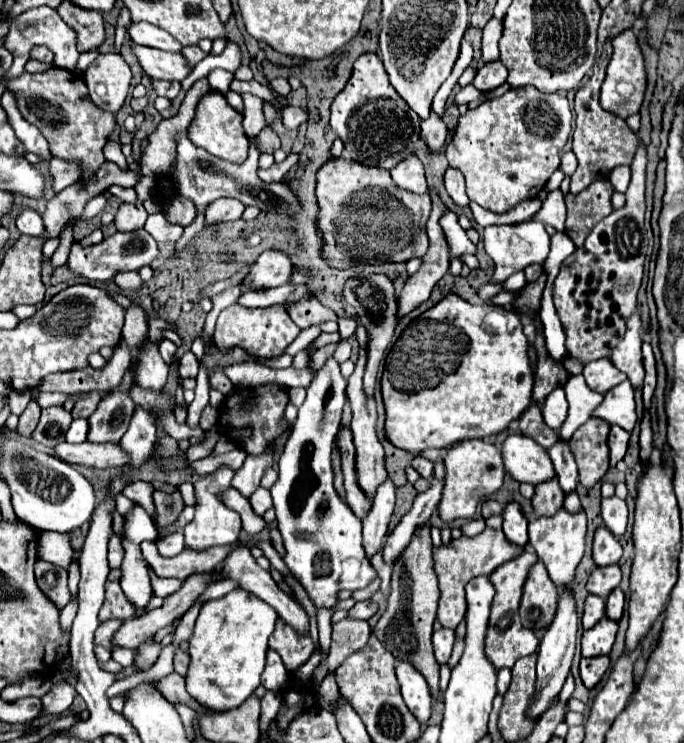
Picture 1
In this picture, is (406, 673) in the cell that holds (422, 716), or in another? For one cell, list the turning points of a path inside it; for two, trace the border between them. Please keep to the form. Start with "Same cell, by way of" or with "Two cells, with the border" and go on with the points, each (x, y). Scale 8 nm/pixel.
Same cell, by way of (423, 698)

